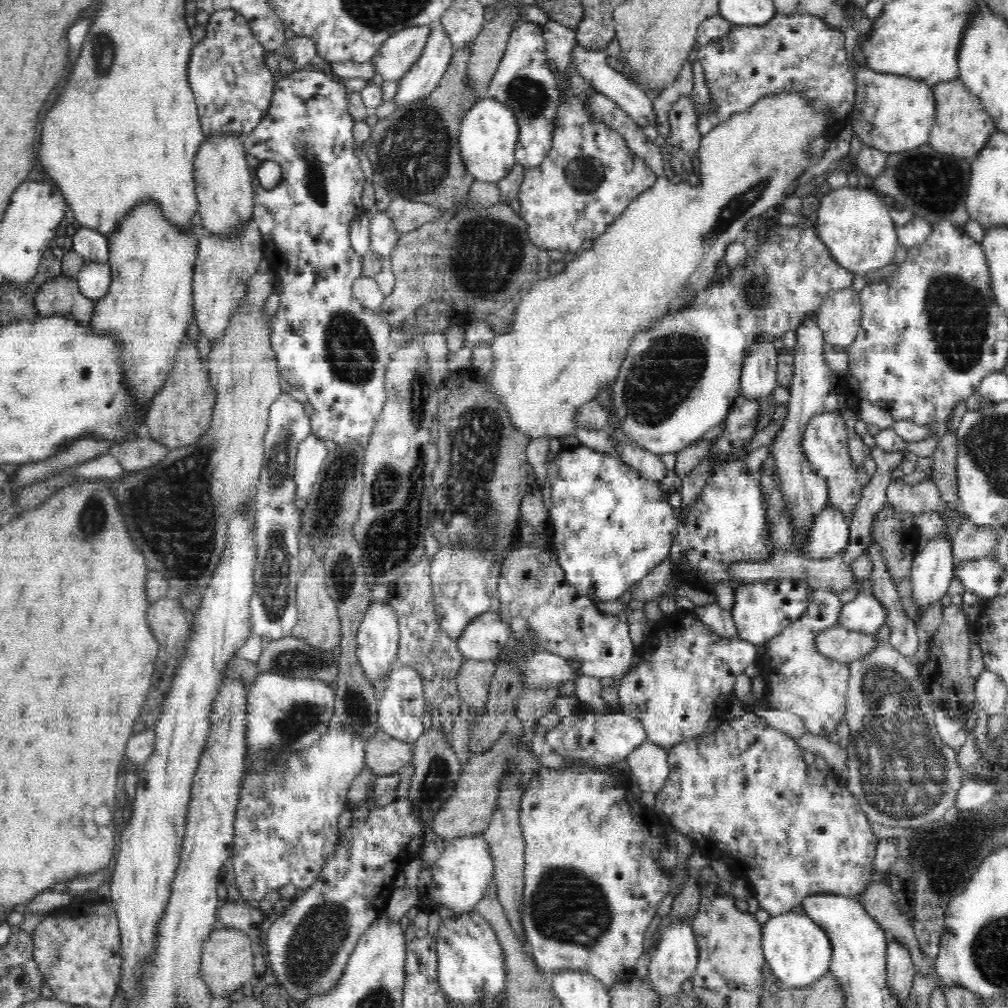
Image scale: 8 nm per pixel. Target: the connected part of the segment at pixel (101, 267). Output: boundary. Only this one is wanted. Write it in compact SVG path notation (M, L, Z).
M88 263L78 272L77 281L82 295L92 300L101 299L109 292L111 268L108 263Z

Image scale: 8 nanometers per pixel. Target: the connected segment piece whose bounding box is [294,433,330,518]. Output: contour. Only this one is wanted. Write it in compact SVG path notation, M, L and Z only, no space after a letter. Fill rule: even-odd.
M314 433L308 434L302 442L299 442L295 456L296 495L298 495L297 506L300 518L308 506L307 500L313 488L313 484L319 477L321 466L330 453L326 450L324 439L318 438Z

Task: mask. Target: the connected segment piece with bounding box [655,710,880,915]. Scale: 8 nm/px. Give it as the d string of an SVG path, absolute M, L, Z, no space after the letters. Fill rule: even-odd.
M749 710L748 714L742 714L740 718L734 718L726 724L722 724L714 733L703 733L697 738L674 744L674 748L668 754L669 778L666 780L665 786L656 792L655 809L664 812L670 826L688 836L694 842L695 848L700 850L712 863L722 862L736 874L736 877L744 880L753 896L758 900L760 908L767 910L770 915L786 914L792 910L792 906L798 906L800 900L806 897L823 894L852 897L859 893L862 894L862 890L870 882L872 860L874 860L880 842L871 829L871 823L855 795L847 787L842 788L838 778L818 774L816 768L804 766L802 752L792 736L769 726L760 716Z

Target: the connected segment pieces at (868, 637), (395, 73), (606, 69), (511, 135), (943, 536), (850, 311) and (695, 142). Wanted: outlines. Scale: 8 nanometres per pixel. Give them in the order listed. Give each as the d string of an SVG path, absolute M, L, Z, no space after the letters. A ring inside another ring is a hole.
M840 624L819 634L816 643L818 651L838 662L851 663L853 660L879 648L877 634L864 634L848 630Z
M428 25L412 26L387 38L376 56L369 60L375 68L376 80L379 83L399 81L420 58L430 30Z
M576 44L571 52L572 63L576 65L578 74L582 75L591 86L611 98L627 115L642 129L644 126L658 126L656 114L652 109L653 96L646 94L640 86L632 84L628 79L624 78L614 68L608 65L607 53L605 50L586 50L584 47Z
M487 96L464 114L459 134L459 149L467 170L475 180L495 184L516 164L515 148L519 141L518 117L512 107L500 99Z
M946 531L933 535L926 546L918 550L911 568L913 602L919 605L917 610L925 611L926 608L930 608L926 604L942 602L944 598L948 598L948 586L950 586L952 578L955 577L953 562L952 538Z
M840 289L824 298L816 321L826 343L847 348L856 338L862 320L860 294L854 289Z
M680 98L672 105L669 112L670 133L666 136L667 141L671 144L670 150L682 148L687 152L693 152L699 149L702 136L696 130L696 118L698 118L698 114L696 114L696 108L692 106L690 98Z

